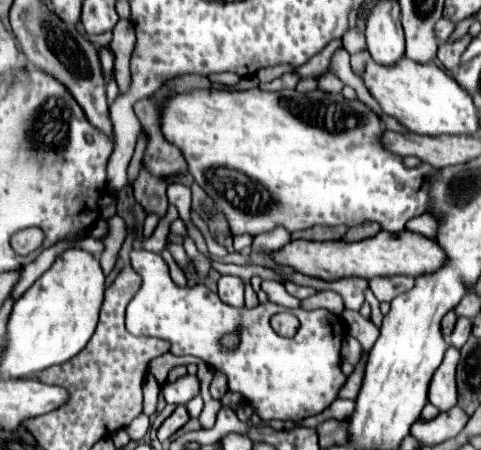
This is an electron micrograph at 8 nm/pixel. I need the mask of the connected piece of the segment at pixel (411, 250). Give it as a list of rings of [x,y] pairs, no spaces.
[[[379,232],[377,236],[361,242],[307,242],[295,240],[289,242],[279,252],[271,254],[279,264],[291,266],[293,270],[315,276],[327,282],[341,280],[341,278],[391,278],[391,276],[411,276],[419,278],[425,274],[433,274],[447,264],[447,254],[437,244],[437,240],[421,236],[417,232],[397,232],[389,236],[387,232]]]

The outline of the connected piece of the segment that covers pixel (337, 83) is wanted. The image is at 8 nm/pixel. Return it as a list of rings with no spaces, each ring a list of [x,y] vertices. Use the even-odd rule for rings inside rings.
[[[325,70],[325,72],[319,76],[319,88],[325,90],[325,92],[341,92],[341,90],[343,90],[343,82],[335,76],[335,72]]]

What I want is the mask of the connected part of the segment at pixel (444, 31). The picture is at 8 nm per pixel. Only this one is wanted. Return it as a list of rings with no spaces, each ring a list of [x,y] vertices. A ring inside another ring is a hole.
[[[441,18],[441,20],[437,22],[437,26],[435,26],[437,40],[439,40],[439,42],[445,42],[445,40],[449,40],[449,36],[453,34],[453,30],[455,30],[455,22],[451,22],[449,18]]]

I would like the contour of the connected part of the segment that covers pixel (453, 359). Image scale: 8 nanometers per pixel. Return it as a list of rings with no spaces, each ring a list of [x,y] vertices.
[[[449,346],[443,364],[435,370],[429,384],[429,402],[443,412],[457,404],[457,388],[455,388],[457,362],[459,362],[459,350]]]

